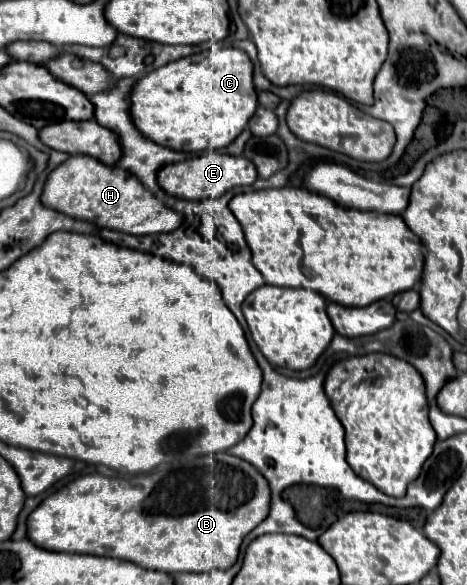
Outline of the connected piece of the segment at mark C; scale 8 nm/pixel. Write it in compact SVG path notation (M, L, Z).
M234 46L192 54L188 58L174 60L172 64L166 64L140 78L130 94L130 102L130 114L134 118L136 128L156 144L180 152L222 150L238 138L238 134L246 128L250 116L258 108L258 94L254 88L254 64L244 50Z

